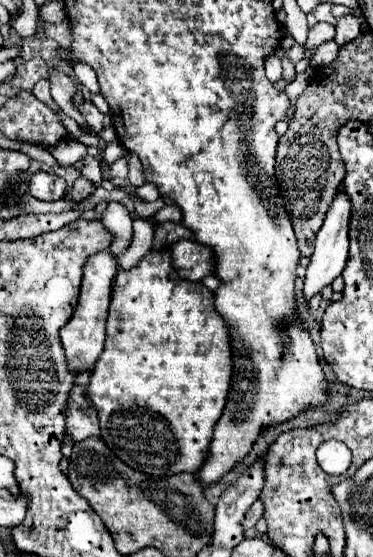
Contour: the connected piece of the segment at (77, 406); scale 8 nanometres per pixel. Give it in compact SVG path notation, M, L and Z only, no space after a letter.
M73 394L67 402L67 428L75 442L81 442L89 436L99 436L99 420L93 408L87 404L85 394Z

